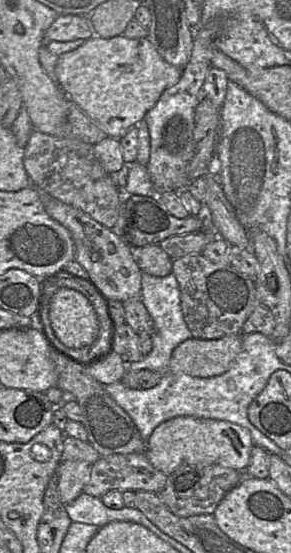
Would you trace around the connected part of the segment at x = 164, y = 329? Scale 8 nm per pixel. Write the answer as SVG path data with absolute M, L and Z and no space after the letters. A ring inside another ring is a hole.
M142 272L141 301L154 322L154 333L151 336L152 349L141 360L125 363L125 372L126 370L167 372L175 347L192 337L183 317L179 286L174 274L171 272L164 277L155 277Z

